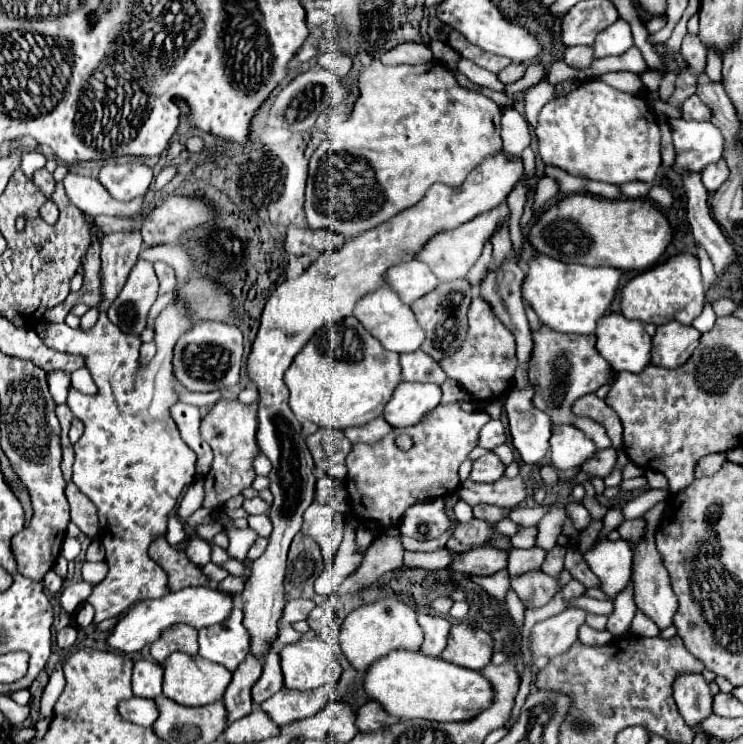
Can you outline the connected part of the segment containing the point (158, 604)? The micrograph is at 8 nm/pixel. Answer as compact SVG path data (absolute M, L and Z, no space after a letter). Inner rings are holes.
M186 587L160 599L140 601L126 611L120 623L116 623L116 627L112 629L108 637L108 647L120 653L138 653L146 645L152 645L154 641L158 641L162 631L166 631L172 625L184 623L184 625L192 625L194 629L202 629L218 621L224 621L230 615L232 605L234 605L234 597L212 587Z

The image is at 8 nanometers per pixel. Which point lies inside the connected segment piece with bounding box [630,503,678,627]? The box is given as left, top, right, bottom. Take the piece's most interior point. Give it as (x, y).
(653, 595)

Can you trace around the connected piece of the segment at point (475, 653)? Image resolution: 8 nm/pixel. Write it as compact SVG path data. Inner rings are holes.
M454 623L442 659L466 669L480 671L492 661L492 649L494 639L486 631L474 629L468 623Z

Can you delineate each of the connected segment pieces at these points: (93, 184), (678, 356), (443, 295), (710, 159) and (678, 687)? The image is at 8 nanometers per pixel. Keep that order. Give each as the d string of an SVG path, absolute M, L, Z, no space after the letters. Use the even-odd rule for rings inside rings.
M68 173L62 183L66 187L66 195L70 197L70 201L86 215L132 217L142 211L144 197L136 197L132 201L118 201L110 193L106 193L106 189L98 183L98 179Z
M676 321L660 325L652 339L652 363L670 369L684 365L700 345L700 337L700 331L690 325Z
M456 279L456 281L444 281L438 285L438 289L434 289L434 293L428 293L426 297L418 299L412 303L412 311L420 323L420 327L426 333L426 339L422 343L422 351L426 351L432 359L440 361L444 357L454 355L468 333L468 305L472 299L472 287L466 279Z
M670 119L672 141L676 151L674 171L702 173L706 165L716 163L722 157L722 133L718 127L708 123L696 123L686 119Z
M678 673L674 679L674 701L682 711L686 725L696 727L698 721L712 713L712 695L706 679L698 673Z

